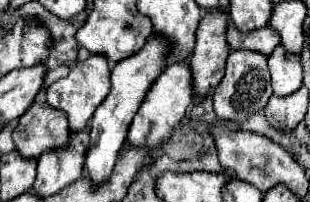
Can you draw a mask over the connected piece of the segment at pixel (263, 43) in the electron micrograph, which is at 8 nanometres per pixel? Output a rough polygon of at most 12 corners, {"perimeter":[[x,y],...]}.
{"perimeter":[[229,22],[231,50],[269,56],[281,42],[269,24],[243,34]]}

